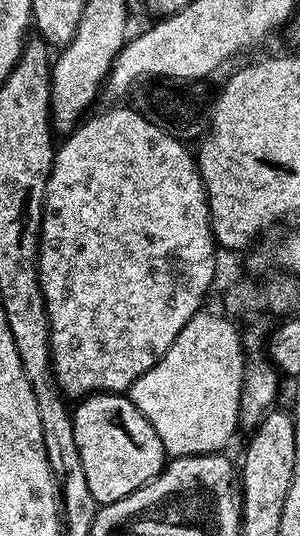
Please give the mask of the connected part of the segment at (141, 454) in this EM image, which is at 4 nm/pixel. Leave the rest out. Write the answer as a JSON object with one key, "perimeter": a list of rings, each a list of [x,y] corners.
{"perimeter":[[[94,392],[82,399],[81,404],[72,409],[75,426],[75,446],[79,446],[79,458],[83,458],[83,474],[87,474],[87,486],[98,506],[119,502],[119,498],[127,498],[135,490],[139,490],[147,482],[157,477],[167,463],[167,453],[163,442],[159,442],[159,434],[155,434],[155,426],[143,418],[143,414],[135,407],[128,395],[116,392]]]}

